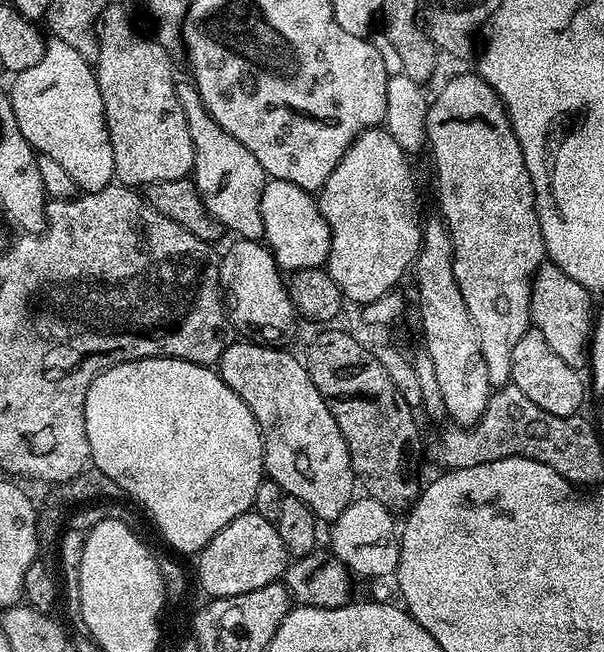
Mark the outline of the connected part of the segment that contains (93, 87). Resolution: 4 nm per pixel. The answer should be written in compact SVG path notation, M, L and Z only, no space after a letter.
M52 38L45 43L42 62L30 66L30 70L15 73L16 80L10 87L10 99L14 118L18 122L18 130L26 138L31 148L36 149L41 156L54 158L54 162L74 178L77 189L81 193L97 192L109 187L113 183L116 171L114 170L114 152L110 146L110 134L104 117L102 94L98 90L96 73L93 65L78 50L66 46L66 42Z

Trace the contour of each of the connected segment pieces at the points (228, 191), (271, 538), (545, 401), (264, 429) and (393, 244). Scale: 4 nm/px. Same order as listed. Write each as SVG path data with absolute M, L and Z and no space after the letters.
M184 78L177 83L178 102L186 114L186 122L190 126L190 138L196 155L194 179L196 189L200 191L202 202L206 202L206 210L222 222L222 226L241 240L260 240L264 236L263 214L260 209L263 188L266 183L264 167L234 138L234 134L226 134L218 122L206 110L196 85L191 79Z
M255 510L242 513L234 522L222 526L208 545L198 553L196 580L205 592L205 597L237 596L250 594L262 586L277 583L283 577L290 563L286 546L278 538L278 530L273 521L262 518Z
M530 326L526 330L526 334L522 334L522 338L518 338L518 342L514 342L511 383L516 384L518 390L522 390L522 394L526 394L526 398L530 398L530 402L542 406L542 410L546 410L546 414L575 416L581 411L580 407L584 404L584 388L586 392L586 380L585 377L583 380L580 375L581 373L577 369L566 366L566 362L562 362L562 358L558 358L558 354L554 354L554 349L546 343L542 330Z
M233 342L222 354L220 377L250 406L264 443L264 471L267 479L278 482L286 496L306 502L317 521L333 522L354 499L352 483L358 477L352 470L350 450L334 414L326 406L307 367L284 352L283 347L255 342Z
M384 126L379 128L368 128L359 136L350 147L346 150L346 154L338 162L338 166L334 166L334 170L330 174L330 178L326 178L326 182L318 189L318 203L321 210L322 218L329 224L329 230L332 237L330 238L330 248L326 263L326 270L330 274L330 278L334 278L334 282L338 286L338 290L342 290L345 301L356 304L364 304L370 306L375 300L381 300L387 293L393 291L397 287L396 284L404 275L409 275L410 269L415 265L417 256L420 252L422 219L416 213L416 184L412 181L412 168L408 165L410 160L409 153L391 137Z

